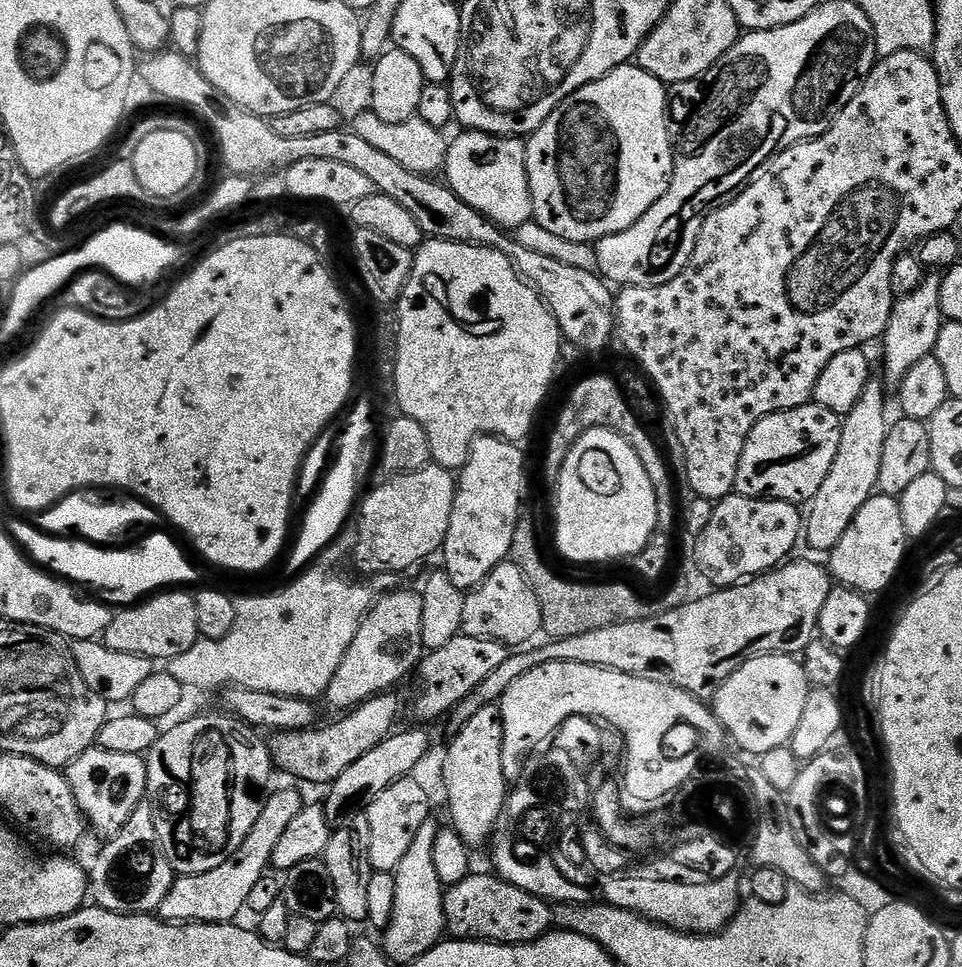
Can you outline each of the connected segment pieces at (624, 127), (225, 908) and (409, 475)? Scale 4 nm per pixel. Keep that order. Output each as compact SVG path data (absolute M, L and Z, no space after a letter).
M632 62L623 64L621 68L616 68L610 74L582 86L577 92L564 99L552 111L550 118L546 118L546 122L542 122L540 129L531 133L526 140L529 190L533 196L533 217L536 223L545 230L550 230L550 234L558 234L558 238L566 238L570 242L579 244L592 244L610 234L618 234L622 230L634 226L634 222L638 222L638 218L642 218L642 214L646 214L646 210L650 210L650 206L654 206L654 202L658 202L658 198L662 198L662 194L666 194L672 181L674 137L670 131L669 99L669 89L663 82L654 78L654 74L646 74L646 70L642 70Z
M292 788L275 792L265 799L262 814L258 822L254 822L254 830L246 834L246 842L242 842L242 846L238 846L238 850L229 860L222 862L222 866L206 870L206 874L176 876L173 879L170 894L166 894L158 909L160 919L169 922L226 924L235 921L240 911L245 911L250 889L258 883L258 878L269 871L278 838L286 834L286 826L290 826L290 822L294 822L294 818L298 818L298 814L306 806L306 800Z
M431 463L417 472L407 472L385 481L364 501L359 501L360 525L354 534L354 563L367 574L404 574L407 568L443 549L446 530L450 530L450 514L454 510L457 477L449 469Z

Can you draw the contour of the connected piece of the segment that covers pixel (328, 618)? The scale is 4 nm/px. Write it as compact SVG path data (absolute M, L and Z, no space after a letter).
M316 573L283 596L254 600L238 597L234 630L221 640L197 640L186 654L167 661L166 670L188 690L231 686L315 701L330 686L334 670L342 666L358 626L373 606L373 589L364 584L355 584L352 578L340 583Z

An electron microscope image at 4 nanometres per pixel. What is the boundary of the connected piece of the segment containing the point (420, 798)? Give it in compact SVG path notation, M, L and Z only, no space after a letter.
M405 778L386 786L374 802L370 802L366 809L370 822L370 862L372 871L395 873L398 862L410 850L414 843L414 834L422 830L422 826L433 815L432 800L428 792L416 781L416 778Z

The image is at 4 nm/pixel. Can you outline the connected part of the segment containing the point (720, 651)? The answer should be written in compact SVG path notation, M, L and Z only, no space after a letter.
M789 559L778 568L764 573L762 576L753 576L743 582L734 584L730 588L712 590L709 596L700 596L689 599L687 603L679 607L669 607L664 612L649 615L638 622L626 622L625 624L615 624L614 626L602 626L602 630L586 630L586 634L574 634L572 638L562 638L561 640L549 639L548 644L541 648L529 647L527 650L513 651L498 666L498 670L493 670L487 678L482 681L482 686L478 686L472 691L459 706L451 713L453 729L460 729L482 710L482 706L496 704L530 670L534 670L543 664L550 662L578 662L579 664L589 664L599 668L609 668L618 670L626 674L635 676L646 676L655 673L655 668L661 668L665 672L671 683L688 691L690 695L697 698L712 698L726 678L756 655L779 654L779 655L799 655L804 648L817 635L820 627L820 615L822 605L826 603L826 598L830 598L830 590L834 586L833 577L829 569L820 564L815 564L812 560Z

